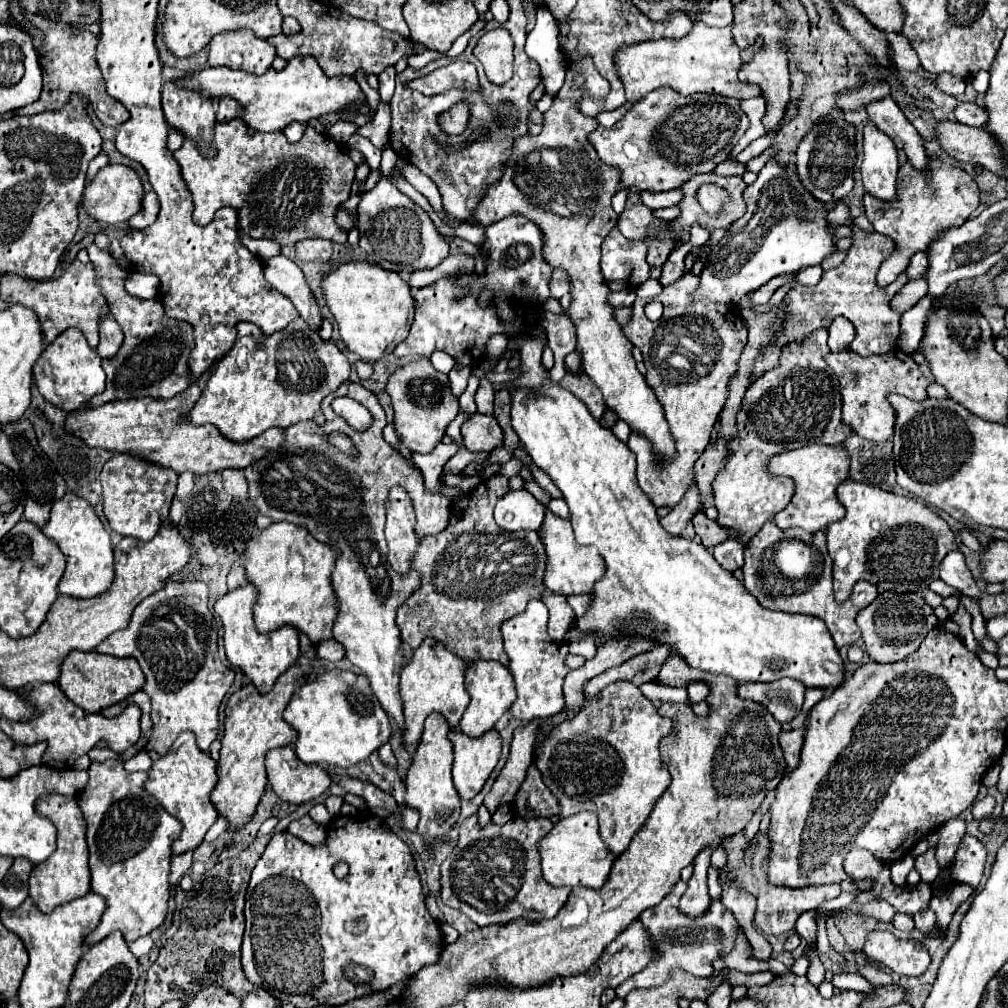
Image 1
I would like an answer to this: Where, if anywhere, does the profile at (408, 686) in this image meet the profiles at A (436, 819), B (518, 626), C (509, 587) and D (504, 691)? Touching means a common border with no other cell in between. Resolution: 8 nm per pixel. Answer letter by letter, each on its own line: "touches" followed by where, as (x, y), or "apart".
A: touches (425, 720)
B: apart
C: touches (444, 646)
D: touches (467, 693)

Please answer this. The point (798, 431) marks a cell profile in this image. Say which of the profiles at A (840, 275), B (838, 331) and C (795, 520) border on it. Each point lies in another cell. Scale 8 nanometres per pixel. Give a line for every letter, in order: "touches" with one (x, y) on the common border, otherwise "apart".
A: touches (786, 348)
B: touches (826, 341)
C: touches (789, 476)

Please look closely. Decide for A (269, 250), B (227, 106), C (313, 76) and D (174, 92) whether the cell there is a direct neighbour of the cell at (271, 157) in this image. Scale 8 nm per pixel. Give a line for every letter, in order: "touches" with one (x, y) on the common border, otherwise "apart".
A: touches (251, 237)
B: touches (227, 121)
C: touches (269, 132)
D: touches (199, 149)

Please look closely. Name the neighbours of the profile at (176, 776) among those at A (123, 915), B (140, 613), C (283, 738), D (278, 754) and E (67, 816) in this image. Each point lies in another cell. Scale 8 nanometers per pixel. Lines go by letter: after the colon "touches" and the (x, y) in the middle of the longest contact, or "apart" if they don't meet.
A: touches (165, 811)
B: touches (175, 740)
C: touches (212, 789)
D: apart
E: apart

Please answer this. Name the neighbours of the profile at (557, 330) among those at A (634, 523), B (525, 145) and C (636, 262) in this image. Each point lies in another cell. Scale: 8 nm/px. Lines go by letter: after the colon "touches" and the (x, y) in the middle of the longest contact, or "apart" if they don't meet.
A: touches (550, 379)
B: touches (575, 328)
C: apart

